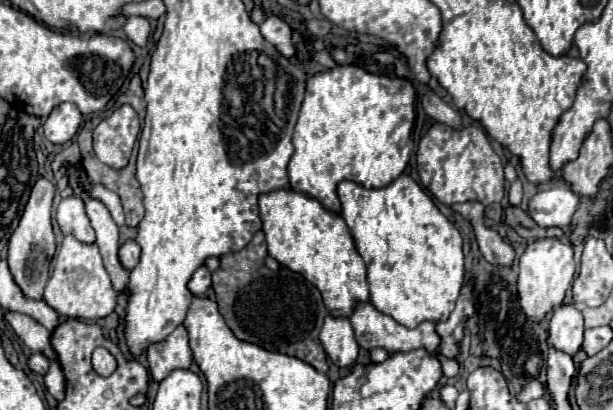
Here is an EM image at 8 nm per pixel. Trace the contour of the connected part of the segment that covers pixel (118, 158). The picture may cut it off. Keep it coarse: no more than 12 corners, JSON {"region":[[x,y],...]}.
{"region":[[125,104],[95,128],[94,152],[115,170],[127,166],[137,112]]}

